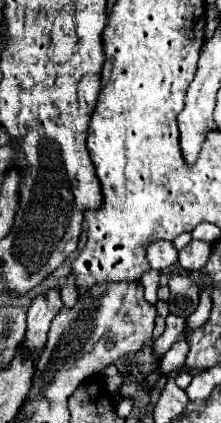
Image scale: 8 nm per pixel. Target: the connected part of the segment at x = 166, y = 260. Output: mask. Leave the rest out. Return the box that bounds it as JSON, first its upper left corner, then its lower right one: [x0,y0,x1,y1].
[147,240,179,270]

